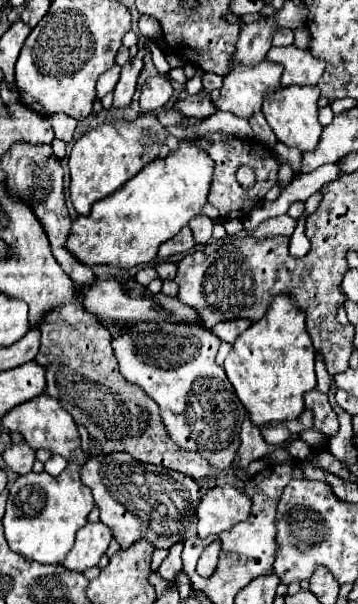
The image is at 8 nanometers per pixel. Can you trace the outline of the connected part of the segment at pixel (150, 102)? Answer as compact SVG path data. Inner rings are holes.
M155 75L155 77L149 77L145 83L143 83L143 89L141 89L141 111L157 111L161 109L169 97L173 95L173 87L171 87L171 81L165 77L165 75Z

